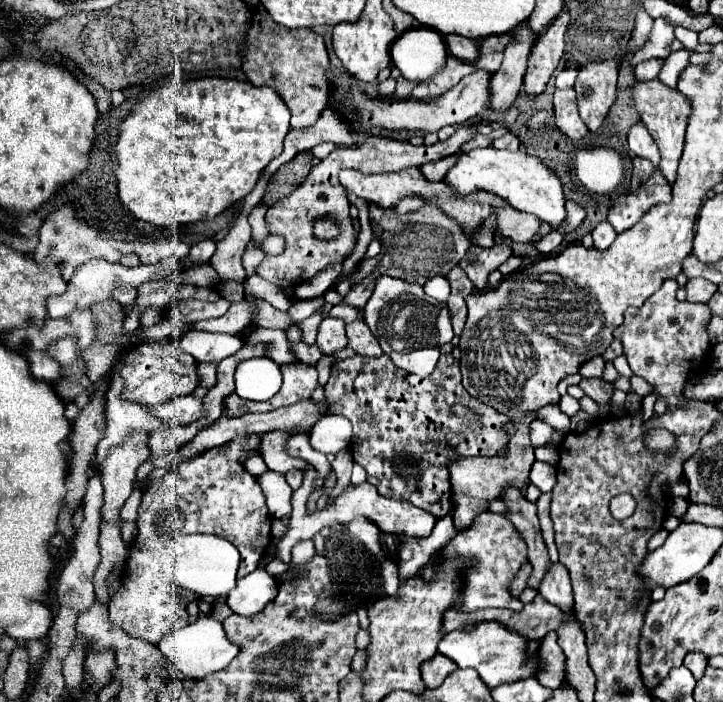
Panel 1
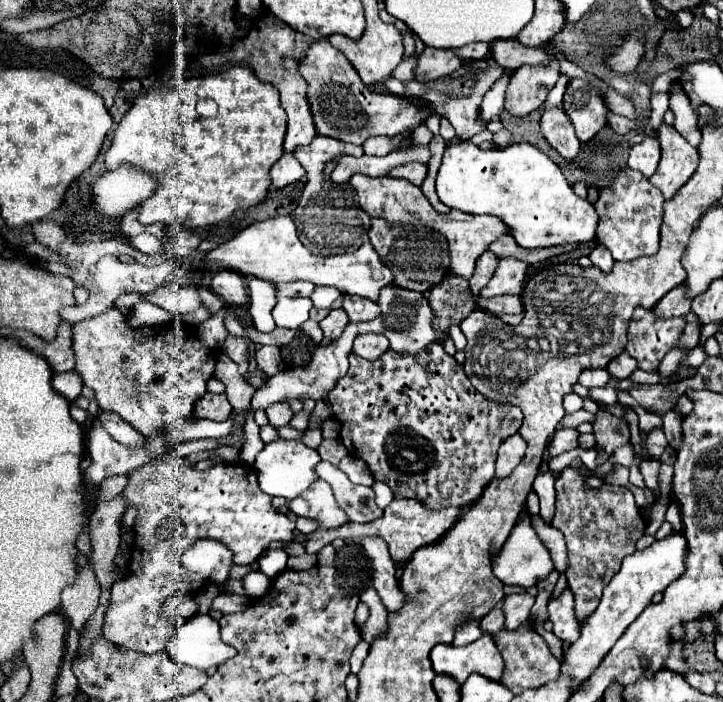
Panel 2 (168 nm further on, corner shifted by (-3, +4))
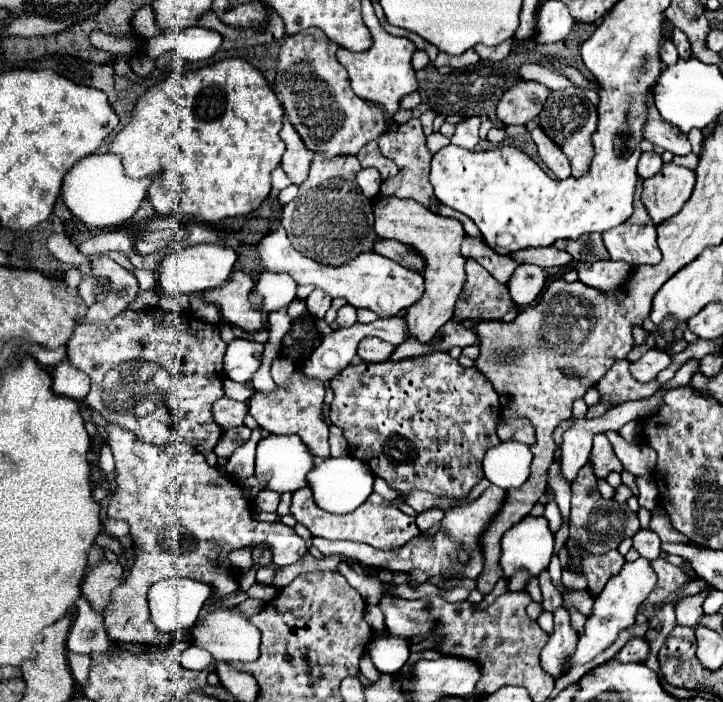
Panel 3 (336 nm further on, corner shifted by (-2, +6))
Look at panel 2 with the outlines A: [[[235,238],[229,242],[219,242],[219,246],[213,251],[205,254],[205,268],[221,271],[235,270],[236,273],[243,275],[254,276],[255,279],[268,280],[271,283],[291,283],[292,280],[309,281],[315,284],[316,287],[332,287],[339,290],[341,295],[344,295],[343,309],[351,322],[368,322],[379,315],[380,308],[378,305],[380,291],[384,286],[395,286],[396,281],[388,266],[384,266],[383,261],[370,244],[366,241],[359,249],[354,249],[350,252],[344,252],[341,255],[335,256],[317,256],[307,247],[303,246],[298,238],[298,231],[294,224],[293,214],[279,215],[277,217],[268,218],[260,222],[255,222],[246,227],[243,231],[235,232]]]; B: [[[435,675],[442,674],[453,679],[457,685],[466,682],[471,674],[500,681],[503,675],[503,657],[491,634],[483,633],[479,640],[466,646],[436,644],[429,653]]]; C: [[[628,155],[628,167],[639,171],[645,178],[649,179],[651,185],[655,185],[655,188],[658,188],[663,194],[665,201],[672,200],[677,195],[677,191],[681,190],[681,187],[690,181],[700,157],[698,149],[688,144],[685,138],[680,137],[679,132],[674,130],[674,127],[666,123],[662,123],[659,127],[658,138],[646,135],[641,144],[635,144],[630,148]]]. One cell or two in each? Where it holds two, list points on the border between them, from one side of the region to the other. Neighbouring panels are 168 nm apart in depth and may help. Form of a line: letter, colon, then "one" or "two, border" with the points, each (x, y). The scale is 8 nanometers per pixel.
A: two, border (344, 295), (353, 294), (377, 303)
B: one
C: two, border (657, 138), (660, 158), (655, 171), (647, 178)

